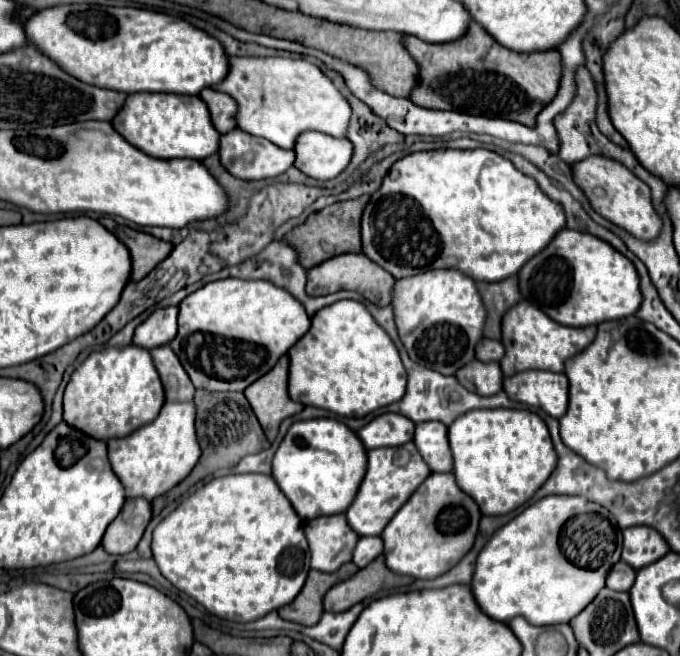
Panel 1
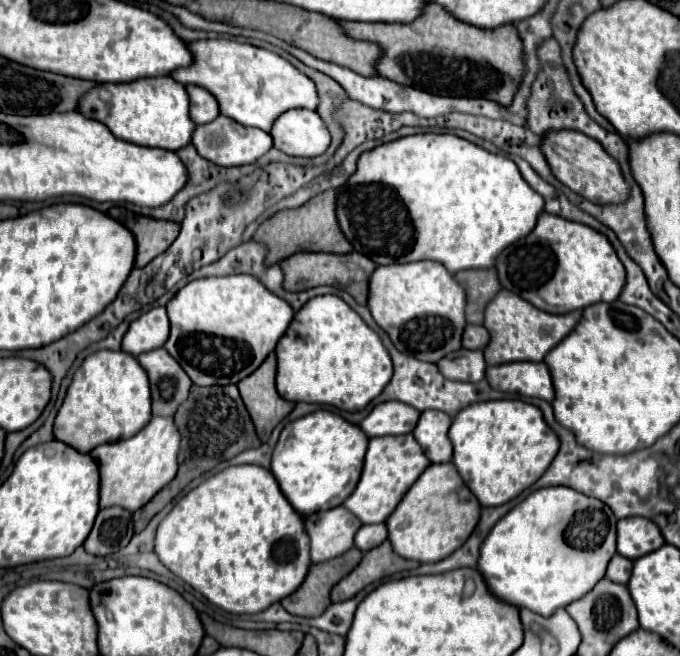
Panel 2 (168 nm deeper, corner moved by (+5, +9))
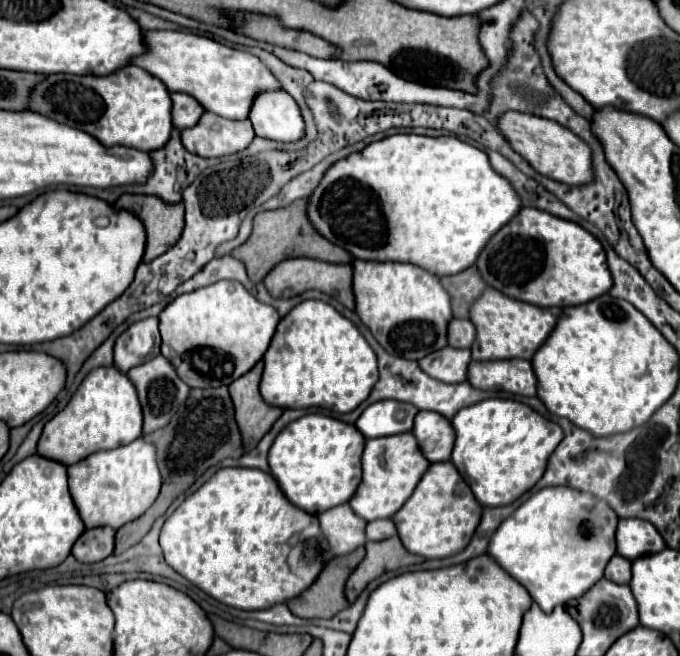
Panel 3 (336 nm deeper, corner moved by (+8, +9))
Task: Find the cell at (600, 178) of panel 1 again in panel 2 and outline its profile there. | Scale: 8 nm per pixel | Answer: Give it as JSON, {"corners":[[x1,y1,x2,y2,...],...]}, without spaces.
{"corners":[[552,130,542,136,540,148,548,160,548,166,552,174,570,190,578,192,590,202,596,204,616,204,624,202,628,196,628,184,622,178,618,162,606,154,606,150,594,140,584,136,582,132,576,130]]}

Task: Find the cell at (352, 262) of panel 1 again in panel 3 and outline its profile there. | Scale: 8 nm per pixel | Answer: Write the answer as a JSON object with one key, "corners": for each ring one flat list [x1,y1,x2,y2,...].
{"corners":[[289,258,277,264,267,276,265,276,265,286,271,296,275,298,291,298,297,296,305,290,319,290,325,294,331,294,339,298,343,306,349,310,355,310,355,296,353,296,353,266,351,264,329,264,323,260,313,260,313,258]]}

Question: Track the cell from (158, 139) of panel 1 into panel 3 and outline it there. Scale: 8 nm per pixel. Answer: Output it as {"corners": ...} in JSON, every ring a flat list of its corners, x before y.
{"corners":[[129,64,109,76,73,76,53,74,45,84,37,86,33,94,33,112,51,116,61,124,81,128,91,136,97,136,105,146,133,146,137,150,153,152,163,148,173,132,173,102,167,86,145,72,143,68]]}

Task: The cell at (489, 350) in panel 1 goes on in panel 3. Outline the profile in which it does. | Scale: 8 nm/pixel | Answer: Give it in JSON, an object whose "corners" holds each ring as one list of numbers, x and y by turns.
{"corners":[[453,318,449,324,449,346,453,348,471,348,475,340,475,326,471,320]]}

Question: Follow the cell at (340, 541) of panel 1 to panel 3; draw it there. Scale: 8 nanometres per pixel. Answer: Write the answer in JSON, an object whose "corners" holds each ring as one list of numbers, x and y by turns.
{"corners":[[341,504,319,514,319,524,333,556,353,552,357,546,365,544,367,522,359,518,349,504]]}

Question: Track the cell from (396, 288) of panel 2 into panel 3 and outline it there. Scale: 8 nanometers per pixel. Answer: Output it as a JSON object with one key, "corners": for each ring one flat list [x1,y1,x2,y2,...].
{"corners":[[353,260,353,280,355,280,353,292,355,292,357,314,389,354,397,354,397,356,401,354,407,360,421,360,423,356,447,346,447,326,453,318,453,312,451,312,449,292,443,288,439,276,415,264]]}

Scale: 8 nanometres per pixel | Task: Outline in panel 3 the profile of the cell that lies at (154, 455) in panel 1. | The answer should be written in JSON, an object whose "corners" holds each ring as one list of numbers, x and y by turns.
{"corners":[[141,436,131,444,93,452,81,462,69,466,69,490,85,522,85,528,95,528,101,524,121,528,121,524,141,516,155,502,161,490,157,448]]}

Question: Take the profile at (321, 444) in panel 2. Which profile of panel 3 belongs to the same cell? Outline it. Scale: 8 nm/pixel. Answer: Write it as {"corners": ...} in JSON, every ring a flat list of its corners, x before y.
{"corners":[[305,414,279,432,269,450,269,468,291,504,321,514,347,502,361,482,361,452,365,436,353,426,323,414]]}

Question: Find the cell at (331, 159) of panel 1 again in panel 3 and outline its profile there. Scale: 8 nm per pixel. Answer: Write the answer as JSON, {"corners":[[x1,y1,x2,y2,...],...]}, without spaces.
{"corners":[[265,92,265,96,257,96,257,104,253,104,249,120,253,122,255,134,267,140,297,142,305,136,305,120,301,116,301,110,293,100,293,96,289,96,287,92]]}

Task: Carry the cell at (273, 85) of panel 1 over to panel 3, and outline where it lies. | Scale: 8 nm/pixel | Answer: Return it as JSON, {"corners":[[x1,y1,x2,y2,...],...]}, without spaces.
{"corners":[[153,30,145,32,145,42,149,52,135,58,133,64,161,78,169,92,191,94,203,104,203,108,217,116,229,120,247,120,253,102,261,92,283,90,275,74,257,56,231,46,223,46,211,38,189,32]]}

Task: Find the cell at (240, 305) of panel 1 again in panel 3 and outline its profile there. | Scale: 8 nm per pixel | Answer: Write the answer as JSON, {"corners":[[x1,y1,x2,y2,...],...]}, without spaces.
{"corners":[[219,280,211,286,197,288,189,294,177,296,173,302,165,306,159,314,159,330,161,330,161,354,175,364,177,374,191,388,211,388,211,386,229,386,243,374,247,374,267,352,269,342,279,324,279,314,273,306,259,302,243,284,235,280]]}

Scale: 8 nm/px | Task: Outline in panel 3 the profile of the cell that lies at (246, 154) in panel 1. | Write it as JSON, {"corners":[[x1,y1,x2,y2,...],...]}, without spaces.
{"corners":[[205,112,193,128,181,130,185,148,203,158,221,158,245,150,253,138,249,120,225,120,213,112]]}

